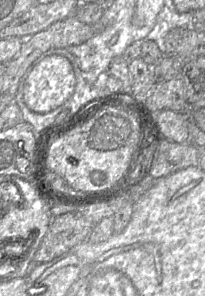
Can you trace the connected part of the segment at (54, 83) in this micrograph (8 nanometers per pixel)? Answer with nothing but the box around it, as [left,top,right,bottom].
[23,55,75,114]

